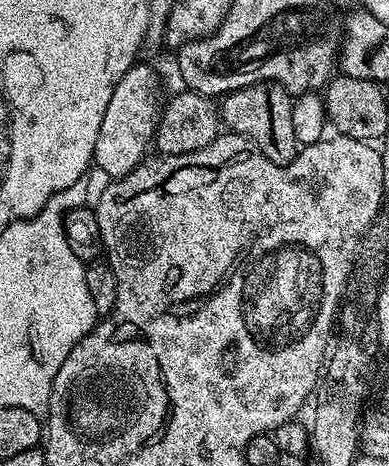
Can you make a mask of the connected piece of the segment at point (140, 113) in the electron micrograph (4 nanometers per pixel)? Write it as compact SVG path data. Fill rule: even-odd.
M136 62L120 78L120 83L116 84L105 108L100 133L96 138L96 148L93 149L95 167L98 166L111 179L120 178L134 170L153 141L161 107L162 99L160 100L155 72L148 65Z

